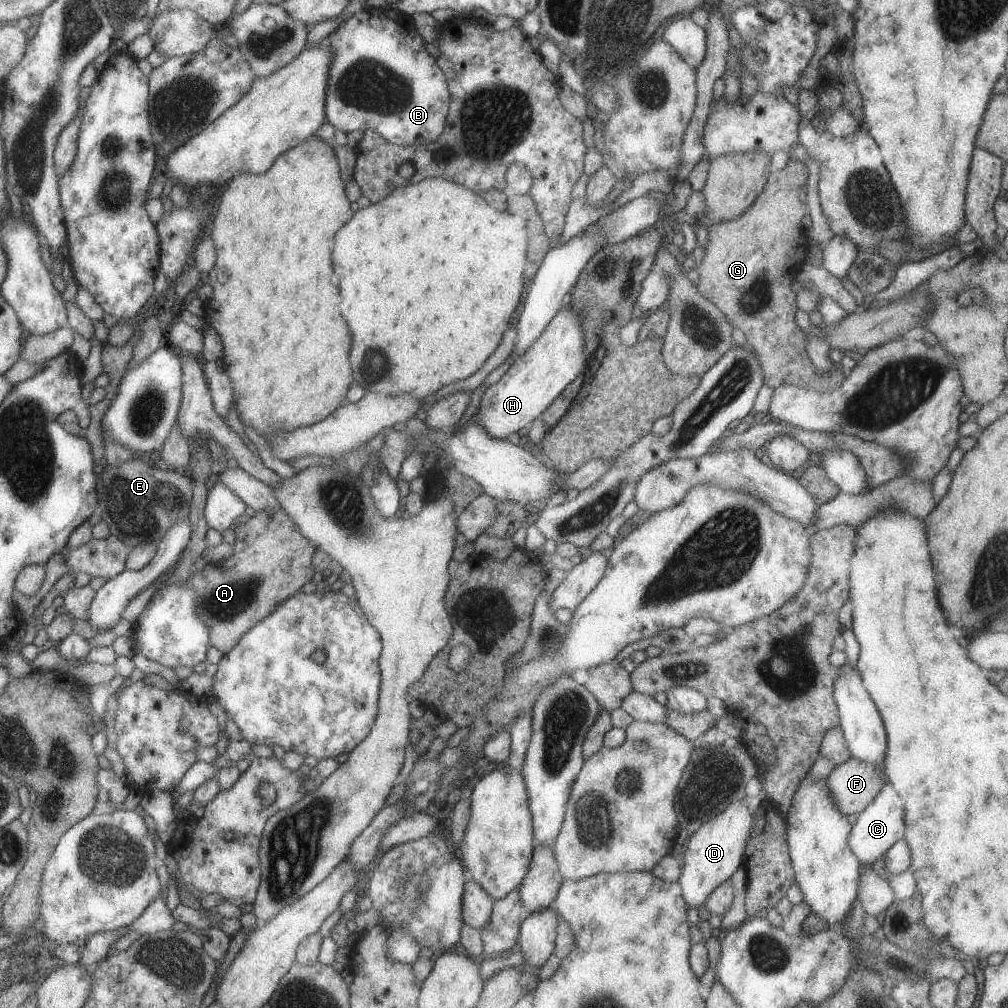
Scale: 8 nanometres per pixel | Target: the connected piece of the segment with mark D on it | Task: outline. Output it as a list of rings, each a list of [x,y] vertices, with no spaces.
[[[742,801],[732,802],[720,814],[698,827],[698,830],[686,840],[682,859],[682,874],[678,882],[688,906],[700,908],[708,895],[721,882],[730,879],[739,866],[744,864],[748,837],[755,823],[746,804]]]

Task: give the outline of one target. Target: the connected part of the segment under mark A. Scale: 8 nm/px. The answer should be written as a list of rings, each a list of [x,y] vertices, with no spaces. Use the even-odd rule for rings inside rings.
[[[282,507],[271,511],[264,509],[258,511],[234,531],[236,540],[232,544],[232,556],[224,562],[206,565],[194,571],[187,582],[195,593],[197,617],[207,625],[209,646],[214,646],[223,653],[232,650],[232,647],[236,646],[248,630],[272,614],[284,599],[298,593],[316,576],[316,570],[313,567],[313,552],[317,549],[317,544],[308,540],[300,532],[296,523]]]

